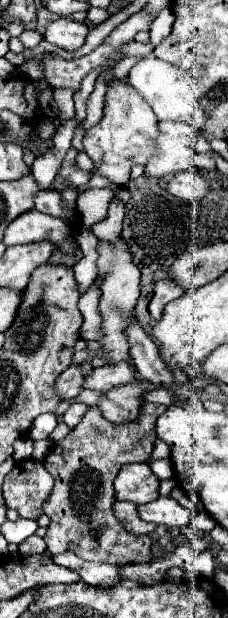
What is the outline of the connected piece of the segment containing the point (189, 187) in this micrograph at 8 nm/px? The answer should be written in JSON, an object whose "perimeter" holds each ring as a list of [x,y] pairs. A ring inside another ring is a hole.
{"perimeter":[[[181,172],[181,174],[175,174],[169,182],[167,182],[167,188],[165,188],[169,194],[181,198],[181,200],[187,200],[187,202],[193,202],[197,198],[203,198],[209,190],[209,182],[195,174],[195,172]]]}

